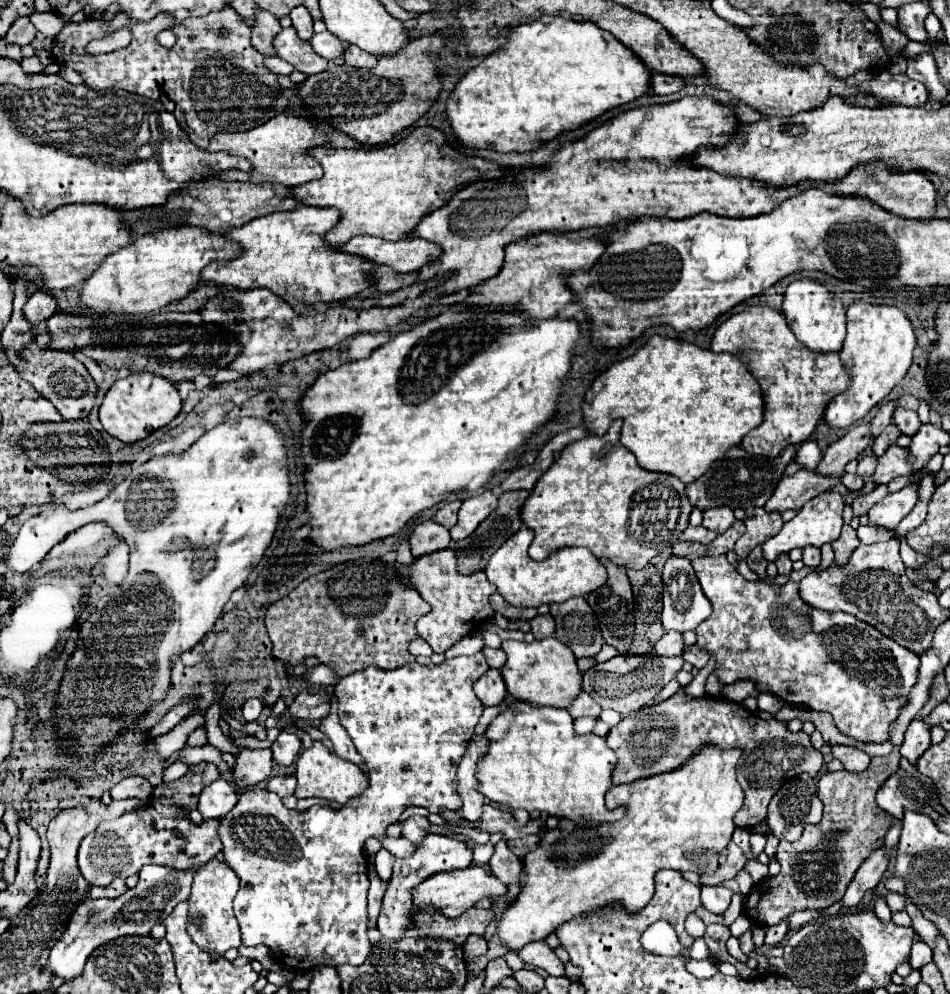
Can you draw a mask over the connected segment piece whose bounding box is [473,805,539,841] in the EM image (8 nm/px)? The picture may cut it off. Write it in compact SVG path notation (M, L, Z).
M483 805L483 815L477 821L477 825L473 825L473 827L487 831L489 835L499 833L505 841L509 841L509 839L519 839L519 837L537 833L539 821L529 821L525 827L519 827L515 817L511 815L511 811L499 811L491 805Z

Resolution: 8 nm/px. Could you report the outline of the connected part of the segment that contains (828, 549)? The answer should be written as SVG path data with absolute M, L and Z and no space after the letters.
M823 545L823 547L821 547L821 553L823 553L823 561L821 561L821 565L816 568L804 566L801 570L799 570L803 571L803 569L805 569L805 575L803 575L803 577L813 571L821 571L825 569L827 565L831 565L831 561L833 561L833 547L831 547L831 545Z

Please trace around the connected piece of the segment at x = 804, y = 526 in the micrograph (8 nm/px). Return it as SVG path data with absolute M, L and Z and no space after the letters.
M825 491L825 493L819 493L817 497L809 499L807 505L803 505L799 509L799 513L791 521L787 521L777 535L773 535L769 541L765 541L765 545L763 545L765 559L773 561L779 553L789 553L795 547L799 547L799 549L803 549L805 545L821 547L823 543L835 541L841 535L841 527L843 527L843 507L845 507L843 497L837 491Z

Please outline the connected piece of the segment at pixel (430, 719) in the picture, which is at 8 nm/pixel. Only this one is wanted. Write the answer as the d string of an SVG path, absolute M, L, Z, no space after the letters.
M477 653L477 655L471 655L471 657L455 657L455 659L445 659L441 665L419 665L419 663L407 663L399 669L393 669L393 671L385 671L385 669L377 669L377 667L365 667L361 671L355 671L355 673L349 673L345 675L335 687L333 687L333 695L337 697L339 701L339 721L341 725L347 729L351 741L355 743L359 755L363 757L363 763L367 765L369 769L369 787L365 789L365 793L357 795L353 799L353 803L345 803L341 809L331 809L331 807L311 807L307 811L297 811L297 809L285 809L281 799L263 789L263 787L251 787L247 791L243 791L239 795L239 801L237 805L225 815L219 819L219 837L221 837L221 843L223 843L223 849L221 853L225 855L225 863L235 869L237 877L241 879L241 889L239 893L235 895L235 901L233 901L233 909L235 909L235 917L239 921L239 927L241 927L241 937L243 937L243 945L267 945L273 953L275 953L275 959L283 965L287 965L289 969L293 971L311 971L313 967L317 965L341 965L341 963L349 963L349 965L361 965L365 963L367 955L369 955L369 939L367 939L367 922L368 922L368 910L367 910L367 895L369 889L368 872L366 872L366 857L364 856L363 847L365 841L369 837L375 837L380 839L383 848L396 857L409 857L415 850L415 844L405 837L399 836L398 838L388 838L386 834L387 825L395 823L401 813L405 811L405 807L409 805L417 805L417 807L427 807L431 813L437 813L439 809L461 809L461 799L457 795L457 765L465 753L465 745L467 741L473 737L473 729L483 713L483 705L481 701L477 699L477 695L473 693L473 683L485 675L489 671L489 665L483 657L483 653Z

